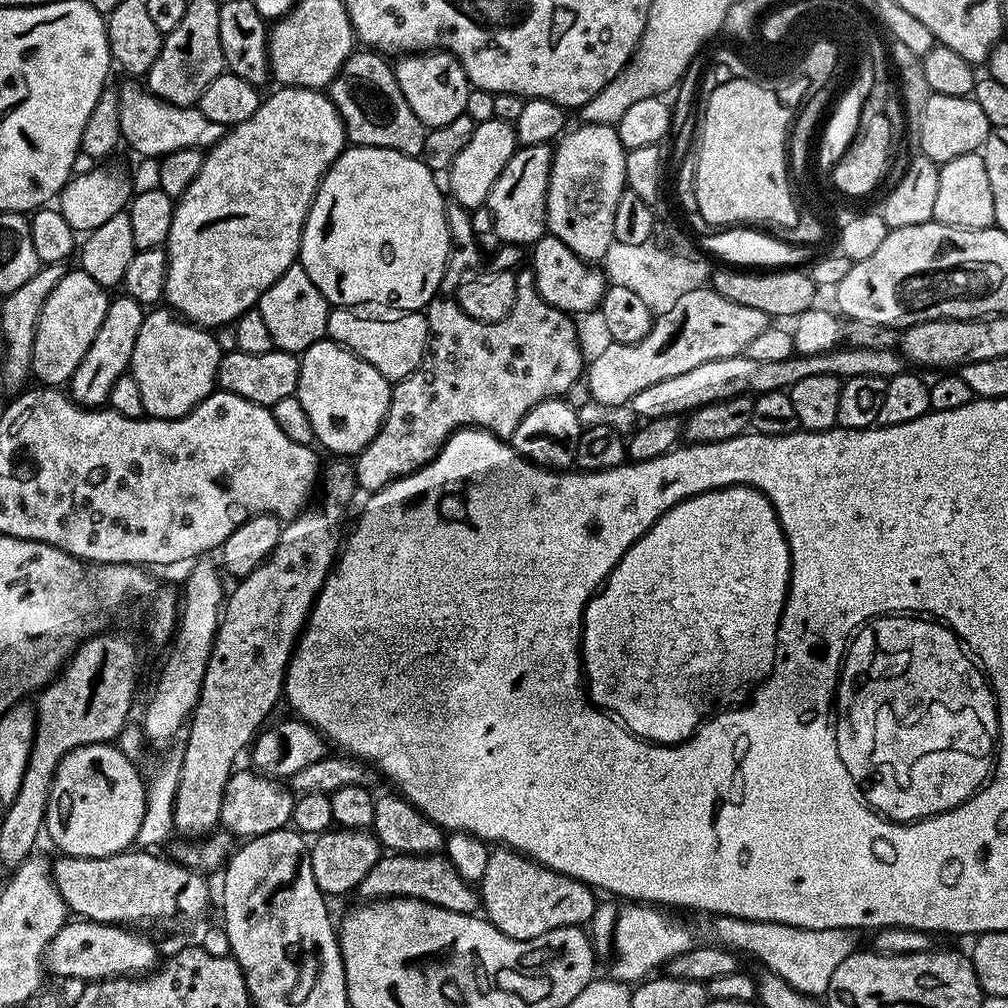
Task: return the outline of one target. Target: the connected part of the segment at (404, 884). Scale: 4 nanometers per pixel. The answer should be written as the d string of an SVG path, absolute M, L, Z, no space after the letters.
M384 854L362 878L358 889L364 898L387 898L389 896L410 896L415 900L425 900L431 904L442 906L455 912L475 913L478 908L478 892L469 881L458 874L458 870L448 860L447 855L435 856L401 856L399 854Z

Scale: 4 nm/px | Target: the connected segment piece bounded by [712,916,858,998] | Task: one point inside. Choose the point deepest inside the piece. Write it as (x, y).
(806, 959)

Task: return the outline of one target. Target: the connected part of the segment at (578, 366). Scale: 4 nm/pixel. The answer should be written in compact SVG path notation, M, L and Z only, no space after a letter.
M524 266L524 269L521 270L521 272L517 271L515 273L516 278L516 297L514 298L514 304L513 309L510 310L509 316L506 318L502 318L501 321L494 322L493 324L487 324L484 321L476 321L472 317L468 317L463 310L459 306L459 302L456 298L453 298L451 295L450 297L444 296L445 294L437 294L434 299L428 303L428 307L426 309L426 315L428 318L428 350L424 354L424 361L418 365L417 368L415 368L412 373L407 376L404 380L398 380L395 381L394 387L392 389L392 401L390 402L390 410L386 414L386 418L384 419L384 424L380 427L378 430L378 434L375 436L374 439L372 439L369 444L361 450L359 456L355 457L354 460L354 467L356 470L356 486L357 489L361 493L364 492L364 494L371 494L373 492L377 492L378 490L382 490L387 486L390 482L394 482L398 478L402 478L403 476L409 476L412 472L417 472L419 468L422 466L426 466L429 462L431 462L438 453L441 452L444 448L444 443L451 437L459 428L484 428L487 432L492 432L495 436L501 437L501 438L510 438L514 434L514 430L518 430L518 422L522 422L522 418L526 418L526 414L530 409L532 409L534 406L538 406L538 402L546 402L547 400L554 400L557 398L564 398L567 397L569 394L568 391L571 390L572 387L575 386L576 383L581 383L582 380L582 373L585 371L586 368L586 356L584 360L584 356L582 353L580 353L580 336L578 333L576 333L576 324L571 315L567 312L563 312L562 310L558 310L554 306L550 306L550 302L546 302L546 298L542 298L542 294L538 294L538 290L536 289L536 283L534 282L534 278L532 277L532 269L531 267Z

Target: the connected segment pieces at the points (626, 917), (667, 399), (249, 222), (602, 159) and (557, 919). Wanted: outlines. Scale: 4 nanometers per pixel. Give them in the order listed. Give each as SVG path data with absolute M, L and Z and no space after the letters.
M628 902L623 905L625 908L621 910L616 916L616 925L612 928L612 972L610 972L611 979L618 980L622 984L631 985L633 982L639 982L647 980L653 974L659 973L661 969L667 965L668 961L673 960L678 954L686 954L694 946L694 940L692 940L692 932L688 928L683 928L680 924L675 924L670 917L667 916L667 911L661 910L656 906L649 906L644 902Z
M837 346L830 352L813 356L793 354L789 360L778 362L758 362L746 354L741 354L734 358L718 358L702 362L702 366L686 370L686 374L674 374L674 378L662 378L662 382L654 382L654 386L646 386L646 390L634 394L630 406L641 421L667 416L680 418L695 408L717 404L723 400L733 400L735 396L791 390L795 384L802 382L802 378L810 378L813 374L839 376L841 381L859 376L877 376L889 381L899 372L905 371L905 368L906 361L903 355L890 348Z
M280 86L275 90L277 92L273 96L265 95L261 99L258 110L254 110L254 114L250 114L250 118L246 118L246 122L231 125L225 131L224 137L213 148L207 149L202 162L202 170L198 170L198 178L194 178L194 182L190 182L190 186L178 197L172 209L170 234L166 245L168 273L164 287L164 300L167 307L171 308L173 312L179 314L190 324L197 324L200 328L219 330L231 325L239 316L246 314L246 310L257 307L262 294L266 294L266 290L270 290L270 286L274 286L274 282L278 282L278 278L282 278L282 274L286 274L286 270L297 263L302 230L312 205L312 199L315 198L318 186L328 172L328 167L340 157L340 153L346 147L344 123L334 102L327 94L314 88Z
M581 123L579 127L565 131L552 154L546 228L574 254L589 262L600 262L616 239L614 214L618 214L618 198L622 198L628 183L626 150L613 125Z
M507 846L497 847L489 855L486 874L483 880L479 881L478 892L482 897L483 915L498 930L502 930L502 934L519 940L538 938L555 928L587 925L587 920L596 912L597 893L587 884L583 884L581 880L563 876L560 872L550 870L536 860L524 856L521 852L513 852Z

